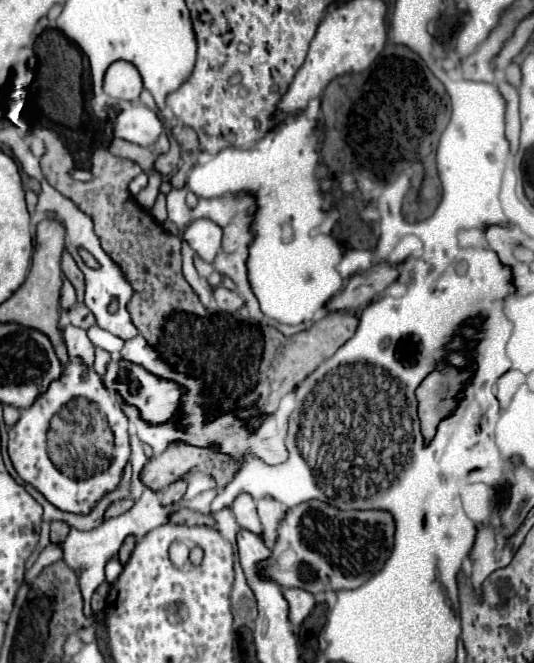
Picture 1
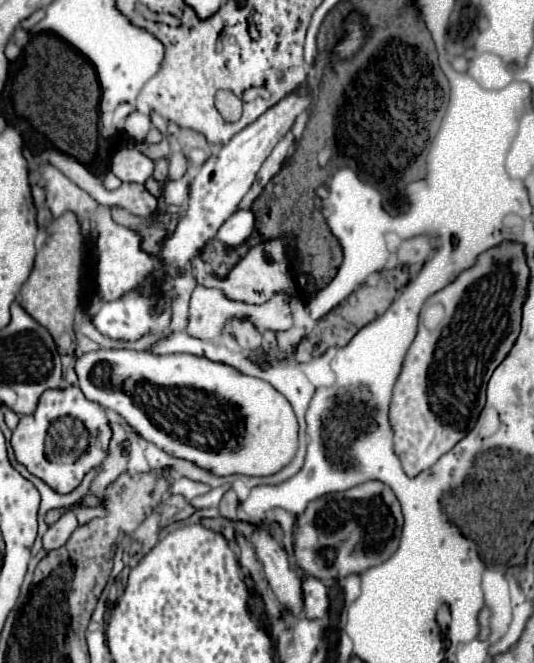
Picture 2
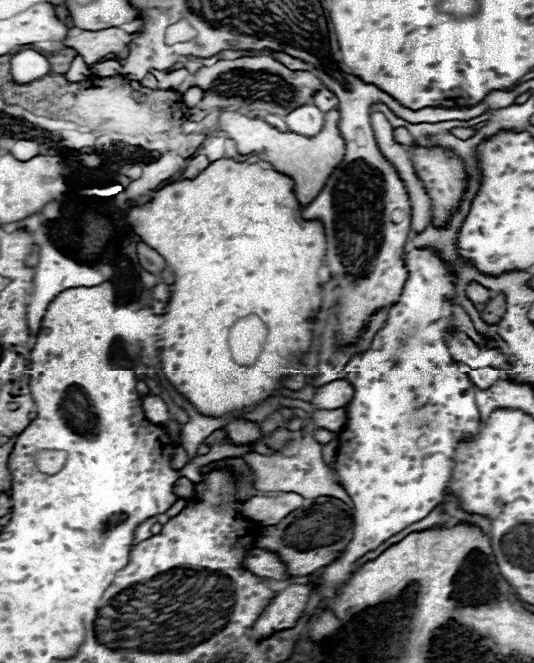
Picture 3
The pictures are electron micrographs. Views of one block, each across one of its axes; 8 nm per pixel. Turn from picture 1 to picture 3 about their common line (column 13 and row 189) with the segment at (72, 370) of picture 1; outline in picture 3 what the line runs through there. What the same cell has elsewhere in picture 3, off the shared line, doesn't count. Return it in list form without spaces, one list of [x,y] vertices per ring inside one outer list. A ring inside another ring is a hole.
[[[406,146],[406,150],[412,156],[414,170],[416,170],[418,178],[422,178],[422,182],[426,186],[426,192],[432,198],[432,216],[434,216],[434,222],[436,224],[444,224],[448,220],[448,214],[452,210],[458,210],[458,200],[460,200],[460,194],[464,192],[464,186],[466,186],[466,172],[464,172],[462,162],[458,158],[454,158],[452,154],[440,150],[440,148],[426,150],[426,148]]]

